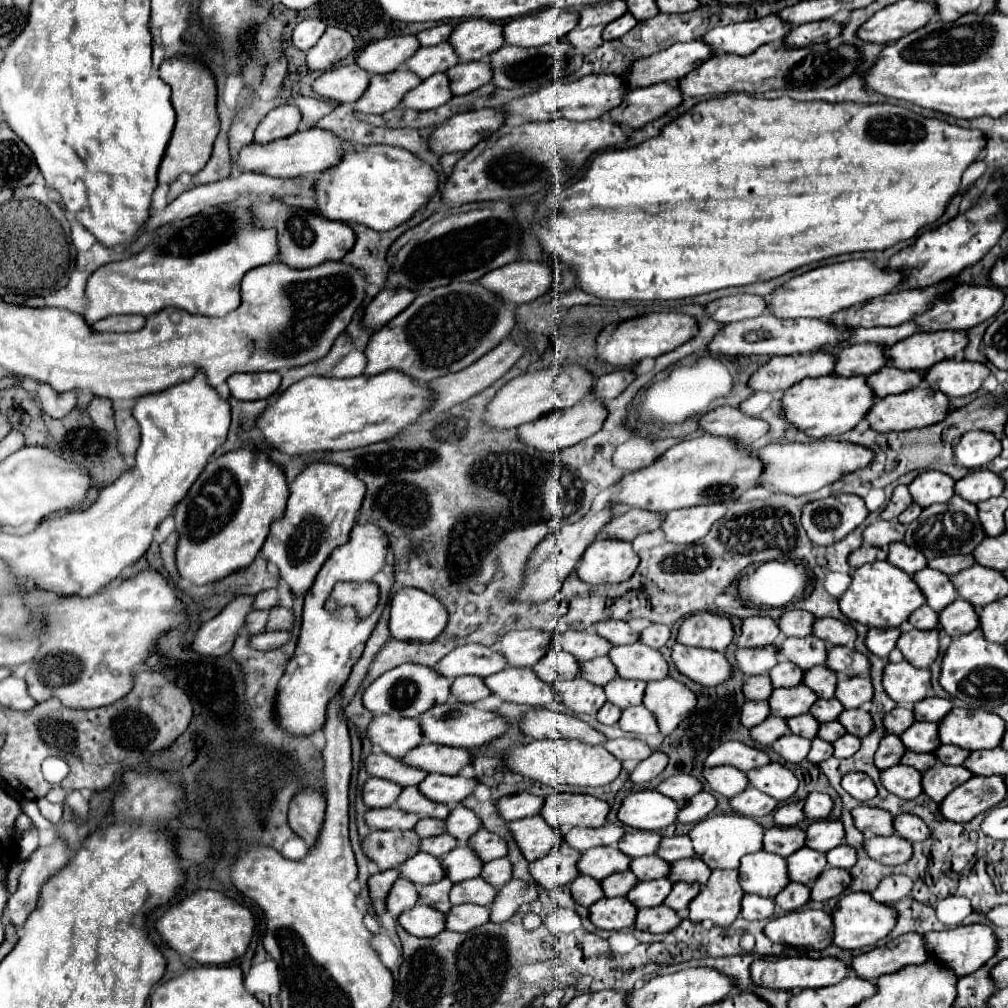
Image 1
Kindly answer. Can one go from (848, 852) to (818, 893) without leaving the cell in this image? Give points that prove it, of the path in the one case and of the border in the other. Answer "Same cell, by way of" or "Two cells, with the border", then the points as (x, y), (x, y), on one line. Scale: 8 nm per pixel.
Two cells, with the border (828, 866), (848, 869), (850, 871)

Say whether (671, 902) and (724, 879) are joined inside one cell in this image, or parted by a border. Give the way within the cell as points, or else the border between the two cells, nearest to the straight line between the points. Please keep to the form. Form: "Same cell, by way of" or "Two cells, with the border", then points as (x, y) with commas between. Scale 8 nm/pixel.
Two cells, with the border (685, 914), (690, 902), (698, 896), (701, 885)

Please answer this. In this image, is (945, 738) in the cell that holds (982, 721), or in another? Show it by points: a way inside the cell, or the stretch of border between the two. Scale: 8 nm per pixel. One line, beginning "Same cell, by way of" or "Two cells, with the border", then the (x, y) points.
Same cell, by way of (979, 717), (975, 721), (959, 740), (950, 735)

